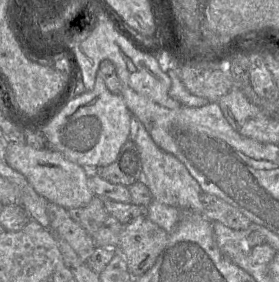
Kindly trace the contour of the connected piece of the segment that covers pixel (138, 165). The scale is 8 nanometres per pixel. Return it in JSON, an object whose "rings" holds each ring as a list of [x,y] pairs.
{"rings":[[[128,140],[120,149],[116,160],[107,165],[94,168],[95,173],[114,184],[126,187],[142,179],[142,163],[140,151],[133,140]]]}

